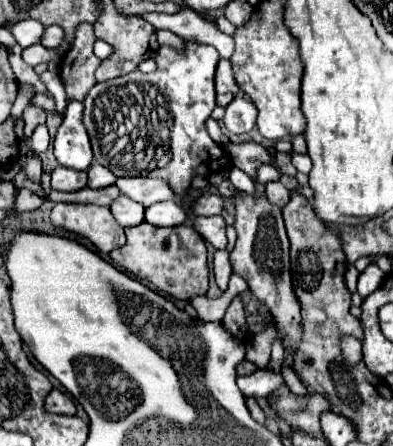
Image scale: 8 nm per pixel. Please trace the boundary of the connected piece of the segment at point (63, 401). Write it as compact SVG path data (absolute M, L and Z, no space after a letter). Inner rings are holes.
M52 389L48 393L44 407L46 407L48 413L56 413L56 415L76 415L76 405L70 401L68 395L64 395L58 389Z

